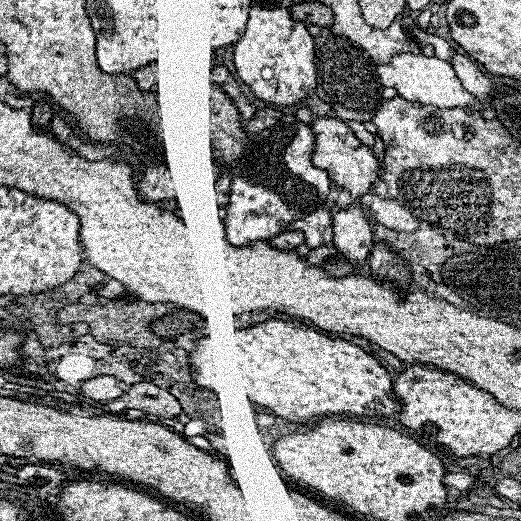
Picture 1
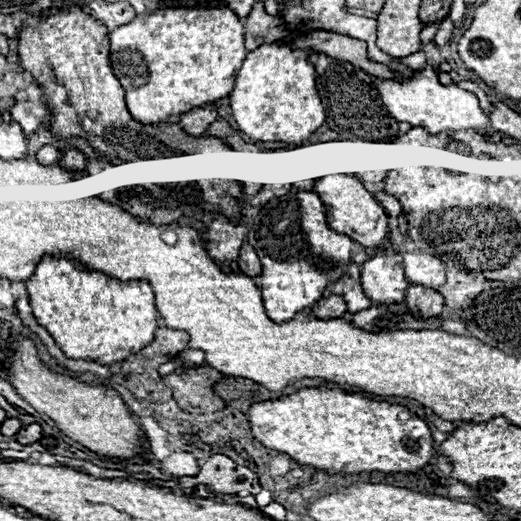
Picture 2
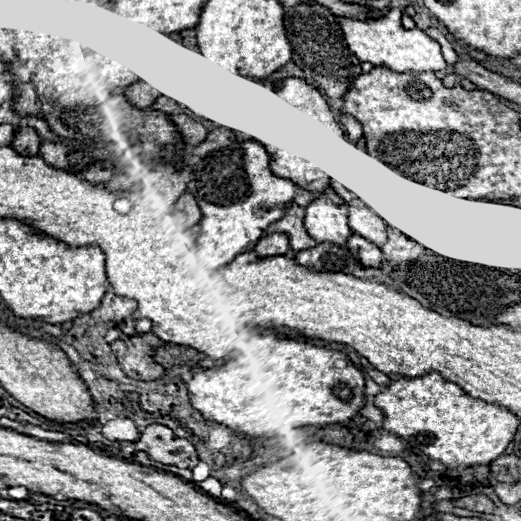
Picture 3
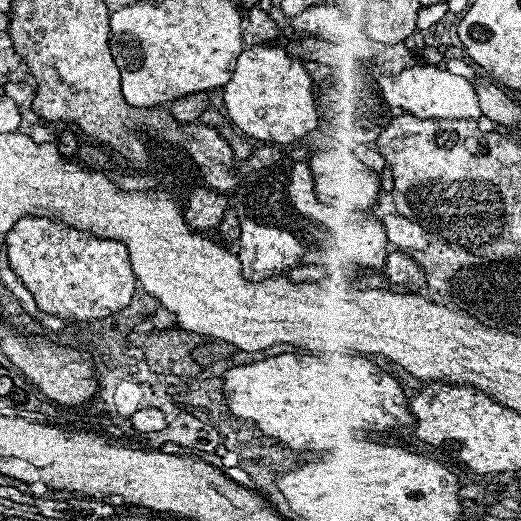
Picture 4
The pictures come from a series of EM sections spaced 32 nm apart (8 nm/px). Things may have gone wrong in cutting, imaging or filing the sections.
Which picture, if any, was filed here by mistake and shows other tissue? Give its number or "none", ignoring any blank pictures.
none

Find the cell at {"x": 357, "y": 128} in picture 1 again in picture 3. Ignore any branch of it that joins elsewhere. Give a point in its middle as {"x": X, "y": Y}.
{"x": 353, "y": 129}

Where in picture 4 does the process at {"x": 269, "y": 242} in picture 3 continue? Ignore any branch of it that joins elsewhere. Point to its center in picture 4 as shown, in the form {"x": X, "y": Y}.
{"x": 302, "y": 274}

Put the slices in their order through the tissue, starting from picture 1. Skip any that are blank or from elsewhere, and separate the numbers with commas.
1, 4, 2, 3

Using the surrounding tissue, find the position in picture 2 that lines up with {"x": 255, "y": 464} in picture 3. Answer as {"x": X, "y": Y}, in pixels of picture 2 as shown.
{"x": 316, "y": 489}

